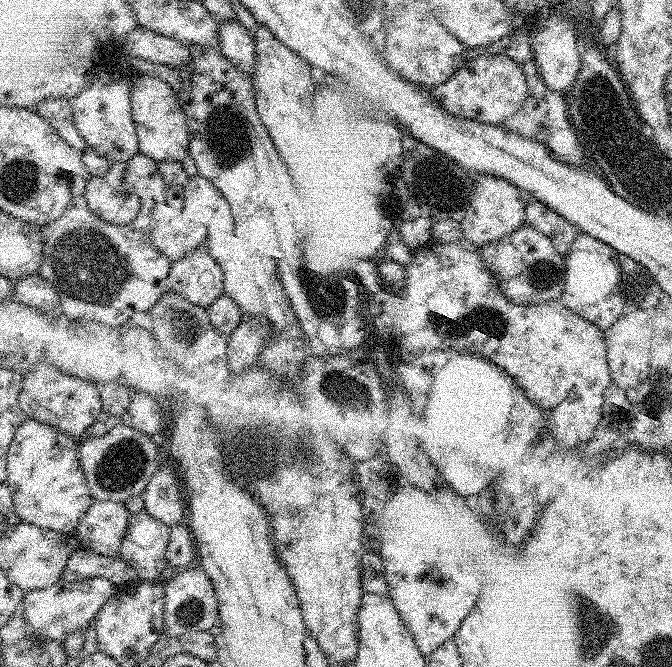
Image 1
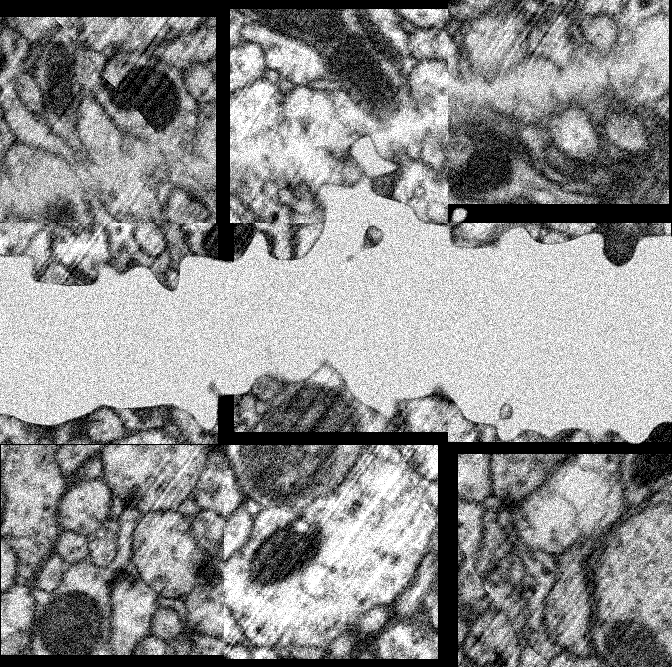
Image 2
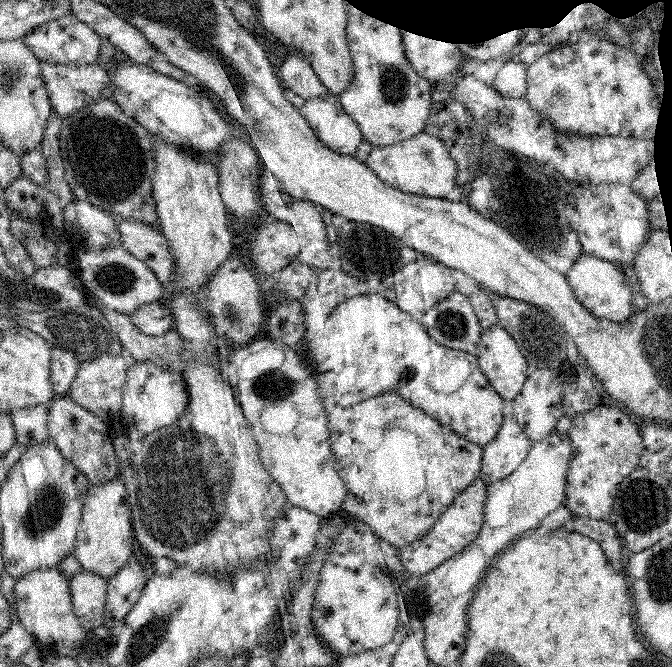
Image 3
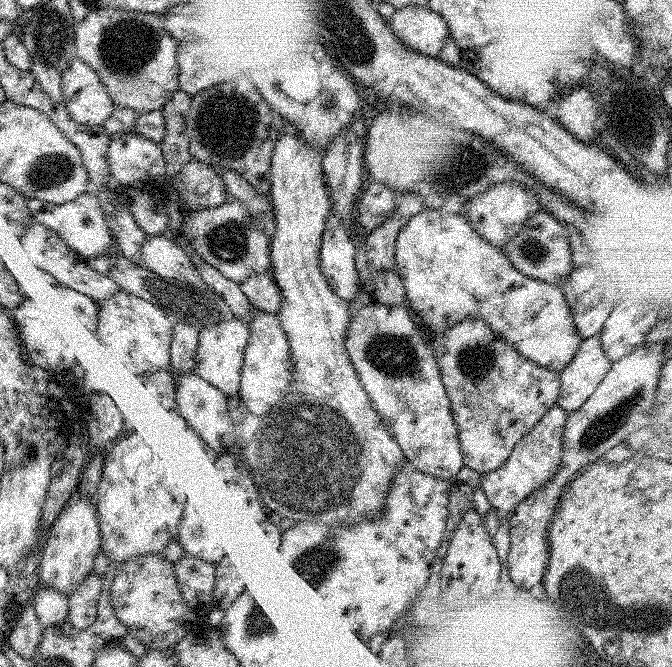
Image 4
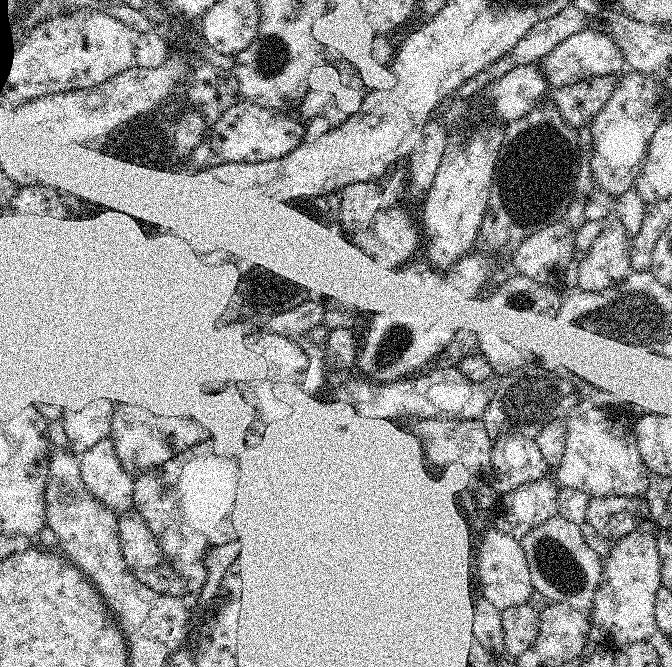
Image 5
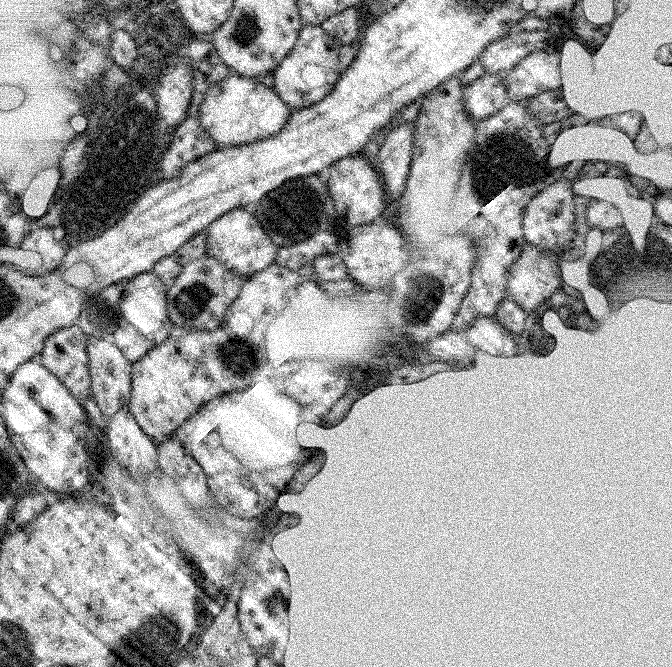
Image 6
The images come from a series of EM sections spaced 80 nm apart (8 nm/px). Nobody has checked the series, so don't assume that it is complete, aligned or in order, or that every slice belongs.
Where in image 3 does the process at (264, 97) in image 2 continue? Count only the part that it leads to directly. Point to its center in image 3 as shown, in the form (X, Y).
(69, 86)

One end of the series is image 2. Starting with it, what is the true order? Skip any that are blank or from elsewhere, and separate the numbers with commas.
2, 4, 3, 5, 6, 1

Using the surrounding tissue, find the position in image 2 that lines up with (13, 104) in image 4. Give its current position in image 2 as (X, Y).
(23, 141)

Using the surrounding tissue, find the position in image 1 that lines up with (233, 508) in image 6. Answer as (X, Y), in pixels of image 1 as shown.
(481, 482)

